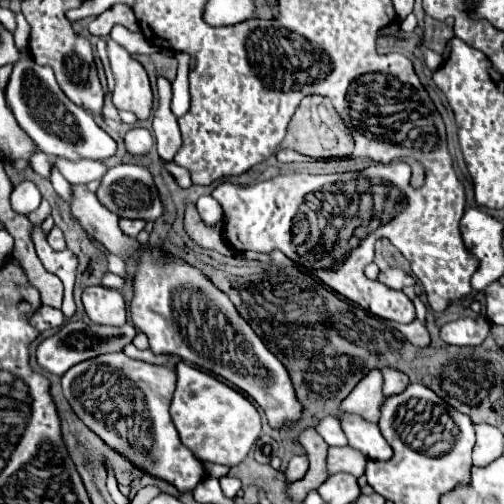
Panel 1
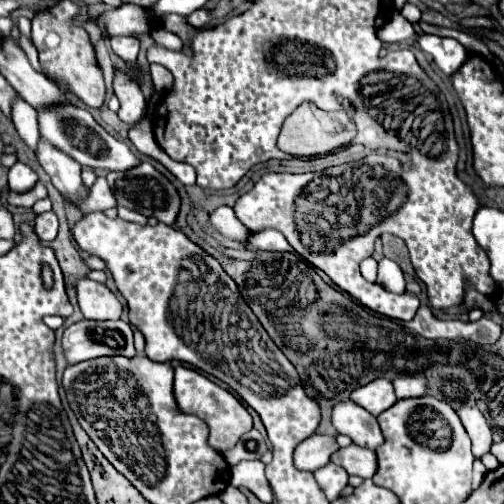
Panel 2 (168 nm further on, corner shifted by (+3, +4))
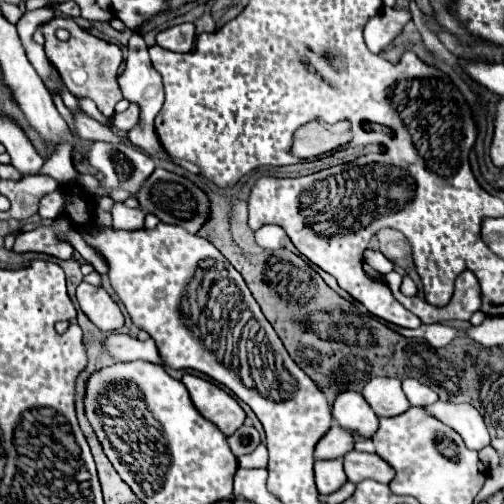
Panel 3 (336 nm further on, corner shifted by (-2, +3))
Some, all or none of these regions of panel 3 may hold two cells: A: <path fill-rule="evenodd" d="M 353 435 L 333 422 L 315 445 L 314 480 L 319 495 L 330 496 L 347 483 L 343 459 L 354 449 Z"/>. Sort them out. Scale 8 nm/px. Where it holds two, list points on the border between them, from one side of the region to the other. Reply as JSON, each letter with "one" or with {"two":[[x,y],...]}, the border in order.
{"A":{"two":[[342,460],[336,457],[330,460],[317,459],[315,461]]}}

